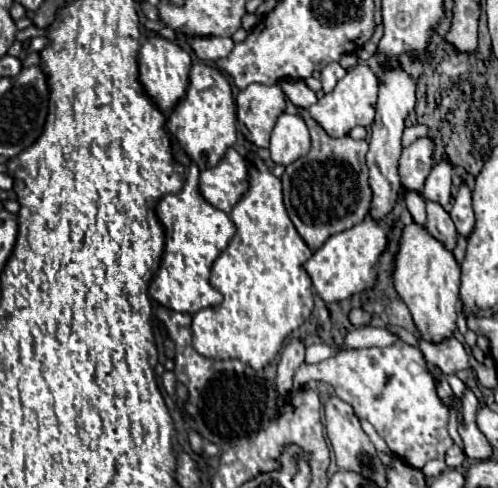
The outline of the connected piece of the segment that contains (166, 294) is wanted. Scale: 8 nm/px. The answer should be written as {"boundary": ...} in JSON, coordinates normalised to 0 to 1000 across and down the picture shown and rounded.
{"boundary":[[[398,340],[382,344],[369,385],[357,398],[333,398],[313,422],[313,439],[329,463],[333,496],[321,549],[297,590],[297,602],[329,631],[373,643],[394,643],[406,631],[446,619],[446,602],[422,586],[418,570],[426,537],[446,520],[474,475],[462,443],[418,418],[398,393],[398,357]]]}

